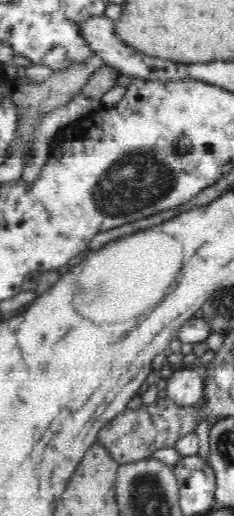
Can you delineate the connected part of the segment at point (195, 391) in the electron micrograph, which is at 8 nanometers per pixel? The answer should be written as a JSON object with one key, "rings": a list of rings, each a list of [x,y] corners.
{"rings":[[[200,365],[173,373],[166,383],[169,400],[176,406],[196,405],[203,398],[205,379],[205,368]]]}

